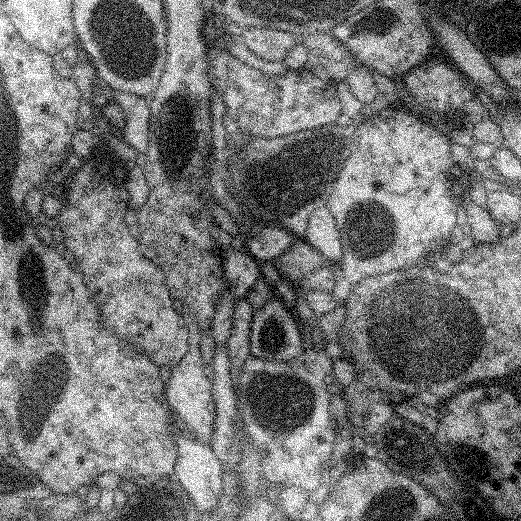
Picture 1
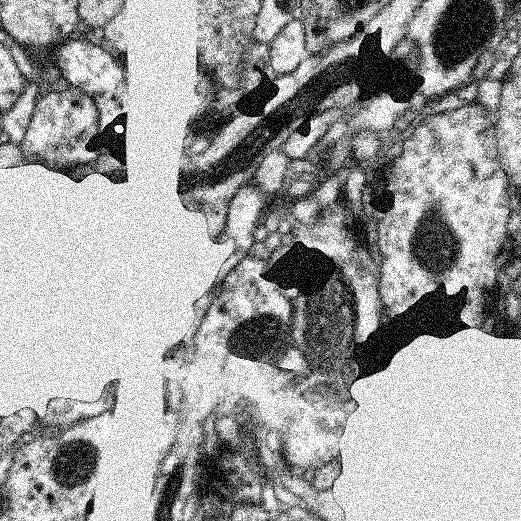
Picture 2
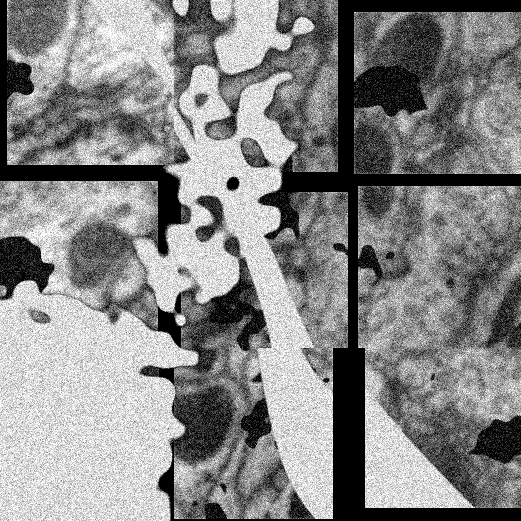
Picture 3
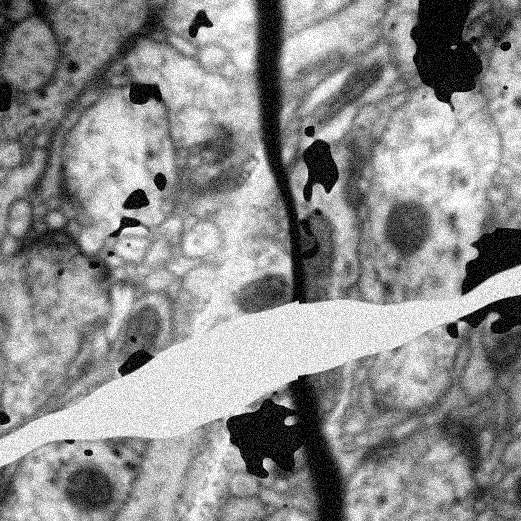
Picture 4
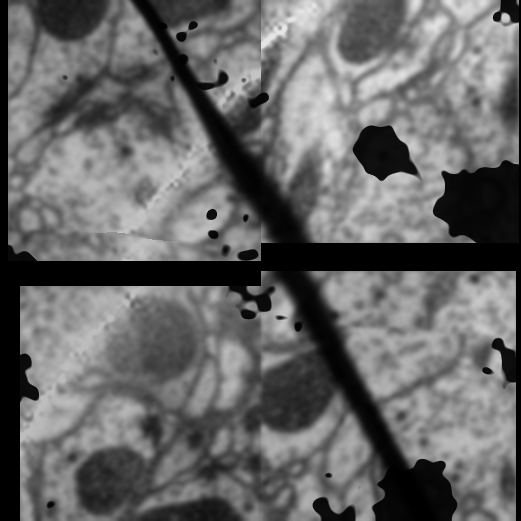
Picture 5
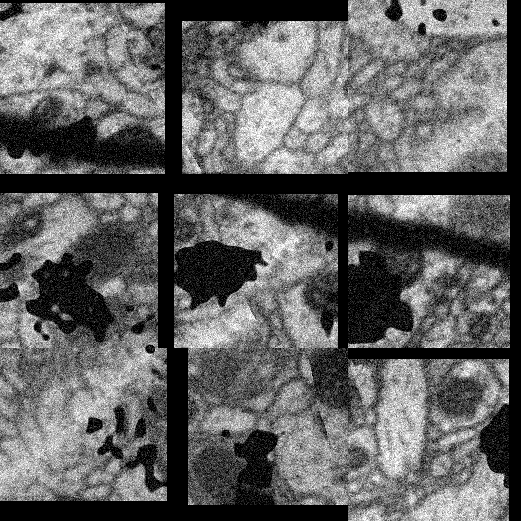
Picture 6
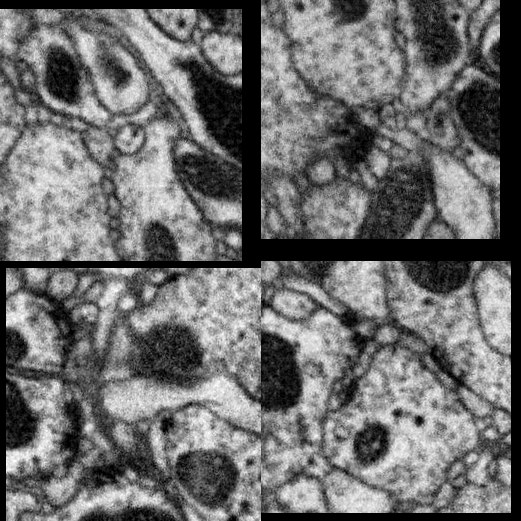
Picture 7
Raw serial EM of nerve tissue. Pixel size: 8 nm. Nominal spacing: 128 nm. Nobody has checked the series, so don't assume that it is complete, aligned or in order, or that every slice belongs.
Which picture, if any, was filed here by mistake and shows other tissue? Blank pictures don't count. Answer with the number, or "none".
6

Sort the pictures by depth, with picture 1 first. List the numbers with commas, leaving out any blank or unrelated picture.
1, 3, 5, 7, 4, 2

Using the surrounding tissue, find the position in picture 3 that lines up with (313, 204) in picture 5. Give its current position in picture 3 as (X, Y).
(389, 218)

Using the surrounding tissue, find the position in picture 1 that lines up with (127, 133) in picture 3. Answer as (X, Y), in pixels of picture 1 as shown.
(377, 125)

